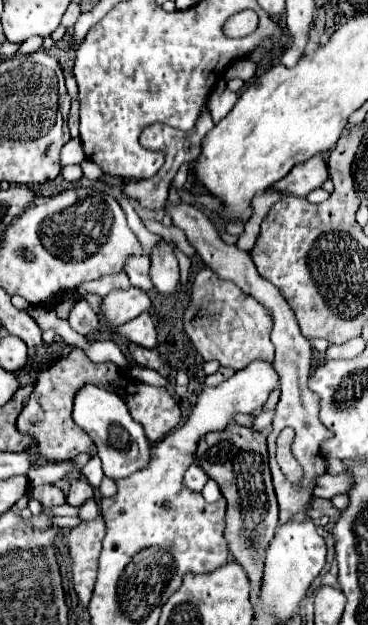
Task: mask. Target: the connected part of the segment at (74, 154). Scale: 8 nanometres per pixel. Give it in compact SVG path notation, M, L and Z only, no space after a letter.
M71 139L63 151L61 151L61 163L63 165L71 165L71 163L81 163L81 141L79 139Z

